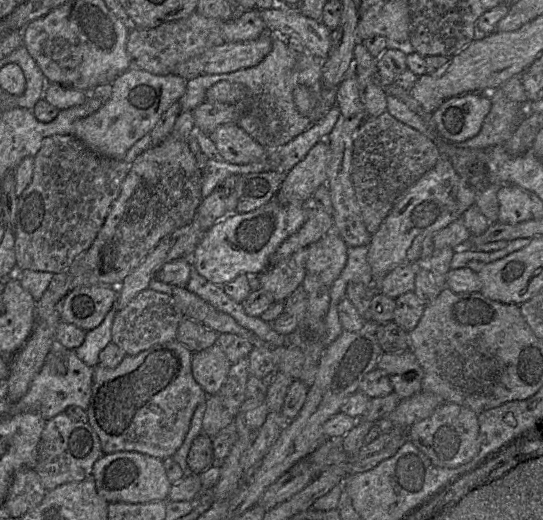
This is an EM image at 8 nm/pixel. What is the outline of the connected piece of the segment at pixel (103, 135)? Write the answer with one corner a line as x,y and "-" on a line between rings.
129,67
111,82
112,94
107,101
94,113
74,122
72,135
93,151
122,160
165,111
184,96
186,84
187,80
176,74
157,75

